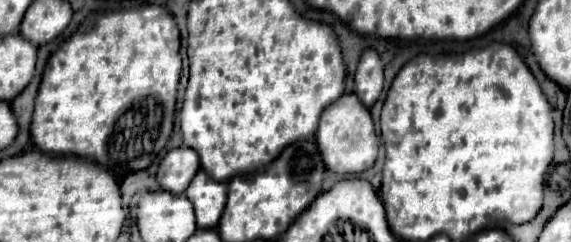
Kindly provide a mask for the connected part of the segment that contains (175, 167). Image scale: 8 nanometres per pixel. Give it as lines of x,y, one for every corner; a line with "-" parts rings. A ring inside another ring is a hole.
186,146
174,148
166,154
158,168
158,182
170,194
182,194
188,188
188,182
200,170
200,162
196,162
196,152

